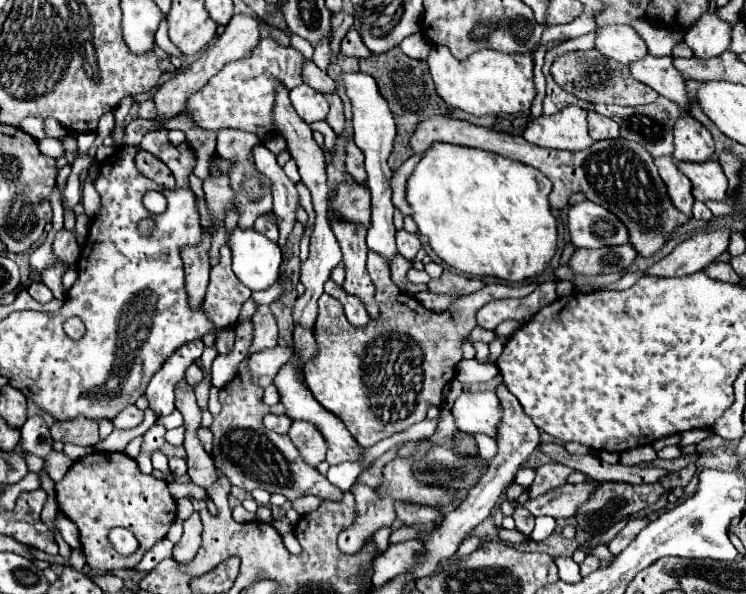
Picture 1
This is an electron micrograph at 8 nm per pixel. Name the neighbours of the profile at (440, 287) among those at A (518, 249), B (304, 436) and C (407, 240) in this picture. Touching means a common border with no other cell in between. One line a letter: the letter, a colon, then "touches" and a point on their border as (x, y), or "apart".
A: touches (468, 275)
B: apart
C: apart

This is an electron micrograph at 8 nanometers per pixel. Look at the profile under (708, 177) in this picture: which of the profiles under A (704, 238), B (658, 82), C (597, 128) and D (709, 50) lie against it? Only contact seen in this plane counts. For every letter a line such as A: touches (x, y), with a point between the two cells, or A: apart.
A: apart
B: apart
C: apart
D: apart

